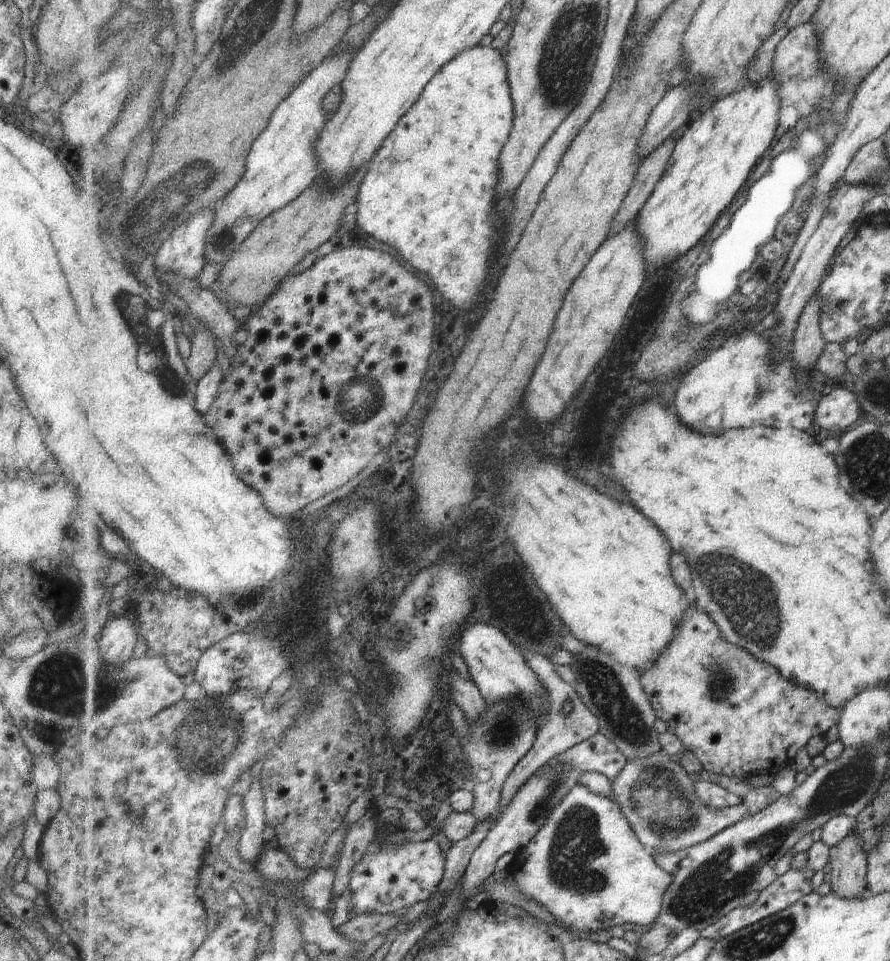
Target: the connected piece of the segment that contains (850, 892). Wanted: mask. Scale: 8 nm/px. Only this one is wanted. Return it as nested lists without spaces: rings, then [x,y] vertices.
[[[854,830],[853,833],[850,833],[845,840],[842,840],[841,844],[831,847],[829,855],[830,857],[827,869],[831,874],[831,892],[835,893],[842,899],[863,899],[863,893],[868,889],[868,854],[860,846],[856,830]]]

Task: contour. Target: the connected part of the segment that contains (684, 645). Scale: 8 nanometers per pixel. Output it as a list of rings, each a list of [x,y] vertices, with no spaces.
[[[692,602],[686,618],[680,623],[680,628],[674,640],[670,642],[668,648],[658,658],[658,662],[653,664],[654,666],[651,669],[640,675],[640,681],[655,714],[666,723],[669,732],[676,734],[683,741],[686,748],[698,758],[703,768],[717,775],[741,776],[742,778],[755,773],[775,775],[777,772],[781,772],[783,768],[787,769],[787,766],[795,764],[795,758],[797,758],[799,750],[805,748],[813,736],[823,737],[835,724],[842,720],[842,711],[833,708],[827,701],[820,699],[815,691],[808,689],[806,686],[798,685],[796,682],[792,682],[791,679],[786,679],[775,666],[757,660],[755,656],[751,658],[751,654],[747,650],[741,650],[739,646],[729,644],[721,634],[717,624],[713,622],[713,619],[705,611],[701,610],[695,602]]]

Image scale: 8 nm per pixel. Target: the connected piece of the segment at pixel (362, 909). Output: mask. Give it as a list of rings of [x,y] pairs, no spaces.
[[[433,839],[387,850],[379,850],[379,844],[381,840],[373,840],[363,859],[349,874],[347,884],[351,888],[353,905],[351,918],[370,912],[397,912],[401,908],[411,908],[419,902],[429,901],[446,874],[446,853]]]

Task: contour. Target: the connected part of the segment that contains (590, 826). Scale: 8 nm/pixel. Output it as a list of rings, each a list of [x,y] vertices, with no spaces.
[[[579,783],[569,791],[569,794],[563,798],[559,806],[553,810],[546,825],[541,827],[530,842],[515,855],[515,860],[511,864],[509,871],[514,879],[516,888],[527,900],[535,900],[537,904],[544,906],[555,919],[561,922],[563,927],[569,926],[572,930],[586,933],[587,936],[585,938],[588,937],[590,932],[611,930],[613,926],[623,926],[623,924],[627,924],[627,922],[638,924],[639,926],[652,925],[660,915],[666,890],[673,882],[673,877],[655,862],[652,852],[647,850],[646,846],[639,840],[638,834],[634,831],[631,823],[623,814],[620,804],[609,797],[591,792],[589,788]]]

